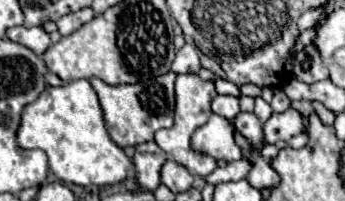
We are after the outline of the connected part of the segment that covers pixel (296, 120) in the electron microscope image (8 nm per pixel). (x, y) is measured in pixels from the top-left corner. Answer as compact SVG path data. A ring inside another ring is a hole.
M288 109L284 113L272 113L264 123L264 141L290 141L294 135L302 131L302 117L296 109Z

